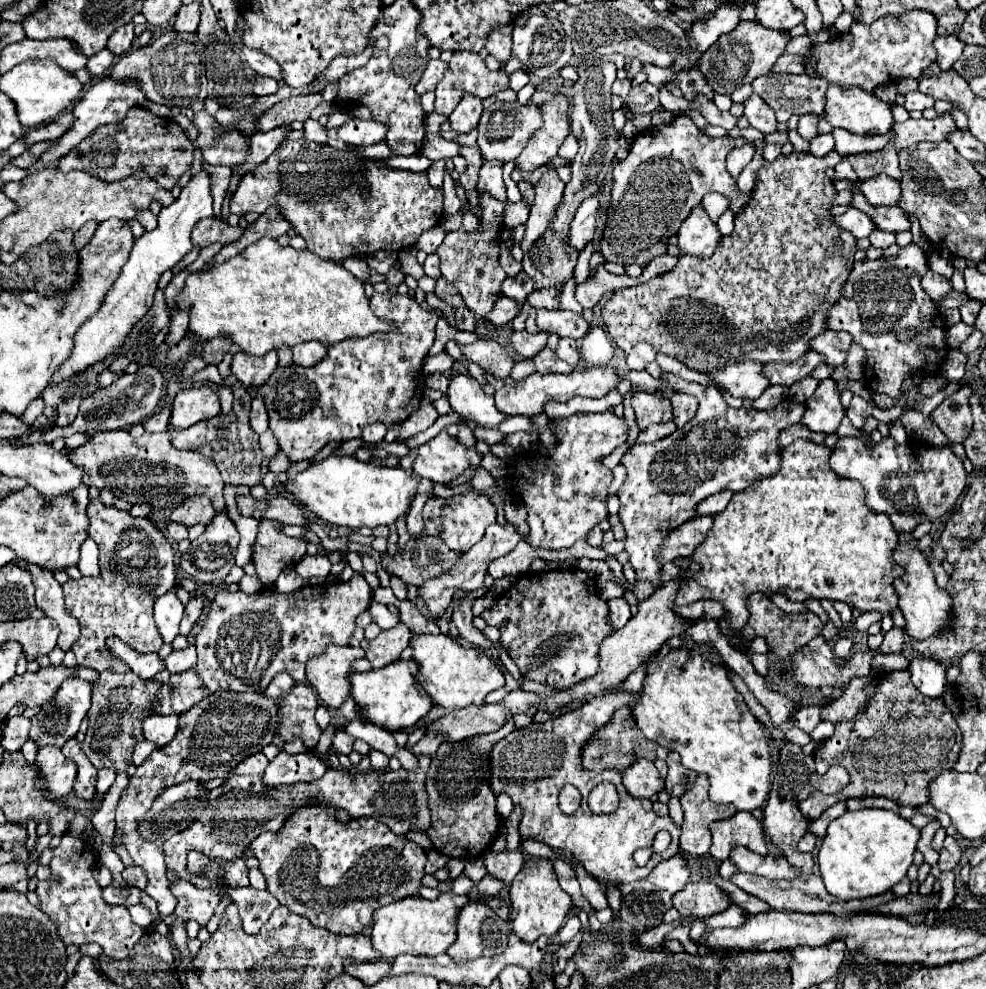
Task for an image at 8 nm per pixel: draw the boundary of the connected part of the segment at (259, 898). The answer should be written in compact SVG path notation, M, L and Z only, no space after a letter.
M224 886L222 894L228 896L240 908L244 930L248 934L256 934L262 928L262 924L270 918L274 908L278 908L278 902L266 890L228 888L228 886Z

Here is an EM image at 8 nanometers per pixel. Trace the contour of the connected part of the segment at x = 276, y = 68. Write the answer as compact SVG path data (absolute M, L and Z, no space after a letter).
M245 45L241 48L241 50L242 54L244 54L244 58L246 58L246 62L248 62L248 65L256 73L272 77L274 80L282 82L282 72L280 72L280 66L275 60L270 58L270 56L262 54L259 50L248 48Z

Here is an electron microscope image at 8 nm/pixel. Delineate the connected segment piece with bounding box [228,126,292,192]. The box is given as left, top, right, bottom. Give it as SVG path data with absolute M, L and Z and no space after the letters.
M278 126L278 128L270 130L270 132L254 134L254 136L250 138L250 140L252 140L252 142L250 142L252 154L248 156L248 160L246 160L244 164L240 164L238 172L232 172L232 182L230 182L230 186L228 186L228 192L234 192L236 186L238 186L238 182L240 182L240 178L242 178L246 172L250 172L252 168L256 168L260 162L264 162L264 160L288 138L290 132L292 132L290 126Z

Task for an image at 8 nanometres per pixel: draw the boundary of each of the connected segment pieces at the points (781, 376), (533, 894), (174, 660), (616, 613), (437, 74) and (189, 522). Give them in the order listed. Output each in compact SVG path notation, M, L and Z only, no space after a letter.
M810 350L806 352L806 356L802 356L800 360L792 362L792 364L784 364L784 362L778 362L778 364L764 364L764 372L768 372L768 378L772 384L782 384L782 386L792 386L796 382L800 382L802 378L810 376L812 370L818 366L818 364L824 364L824 356Z
M528 858L510 884L510 918L514 934L524 942L536 942L540 936L552 936L564 926L570 908L572 900L558 884L552 860Z
M188 646L182 652L174 650L170 656L166 656L164 664L166 664L166 670L170 670L170 674L188 672L196 664L196 646Z
M614 598L608 602L610 608L610 624L618 630L630 620L630 604L624 598Z
M440 58L438 60L430 60L426 70L424 70L424 74L422 74L422 78L420 78L420 82L416 84L416 92L424 94L428 90L434 90L436 84L442 80L446 68L448 68L448 64L444 60L440 60Z
M196 496L196 498L184 500L170 514L170 520L186 524L186 526L194 526L194 524L208 524L214 518L214 514L216 514L216 510L212 508L210 500L206 496Z

